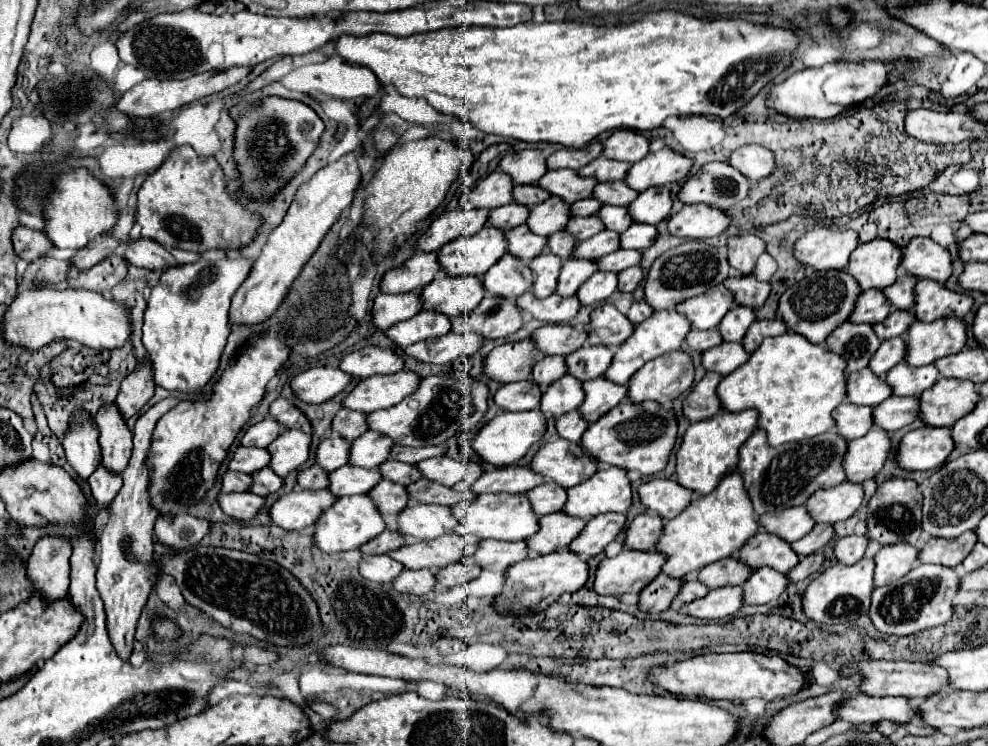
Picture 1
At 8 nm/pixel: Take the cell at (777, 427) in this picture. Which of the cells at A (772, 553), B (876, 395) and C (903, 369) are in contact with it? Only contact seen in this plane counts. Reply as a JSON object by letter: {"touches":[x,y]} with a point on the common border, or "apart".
{"A":"apart","B":{"touches":[845,386]},"C":"apart"}

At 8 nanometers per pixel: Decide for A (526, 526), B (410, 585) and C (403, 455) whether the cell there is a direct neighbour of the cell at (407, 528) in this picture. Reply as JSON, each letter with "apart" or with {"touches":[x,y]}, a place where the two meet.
{"A":{"touches":[455,518]},"B":"apart","C":"apart"}

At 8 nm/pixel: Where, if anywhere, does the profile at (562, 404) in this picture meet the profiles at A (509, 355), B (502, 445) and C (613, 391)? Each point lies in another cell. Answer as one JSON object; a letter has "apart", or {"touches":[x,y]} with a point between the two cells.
{"A":"apart","B":{"touches":[543,412]},"C":{"touches":[584,395]}}

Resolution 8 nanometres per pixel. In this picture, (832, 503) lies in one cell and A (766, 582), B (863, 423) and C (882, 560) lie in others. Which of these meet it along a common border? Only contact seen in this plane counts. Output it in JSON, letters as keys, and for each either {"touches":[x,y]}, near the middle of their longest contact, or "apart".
{"A":"apart","B":"apart","C":"apart"}

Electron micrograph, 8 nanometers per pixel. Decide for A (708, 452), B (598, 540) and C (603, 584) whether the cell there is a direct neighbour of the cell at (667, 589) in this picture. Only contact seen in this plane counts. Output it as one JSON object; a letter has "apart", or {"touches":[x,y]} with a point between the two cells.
{"A":"apart","B":"apart","C":{"touches":[650,582]}}

